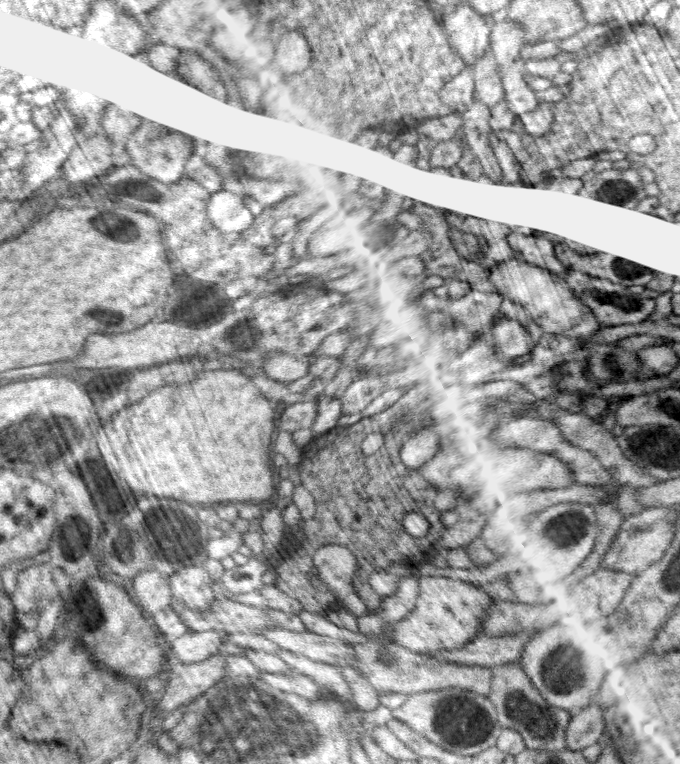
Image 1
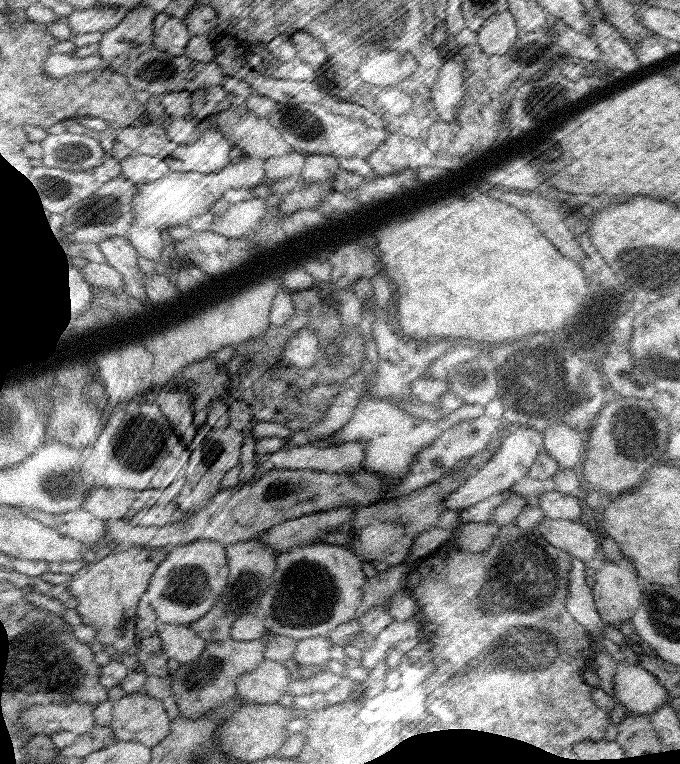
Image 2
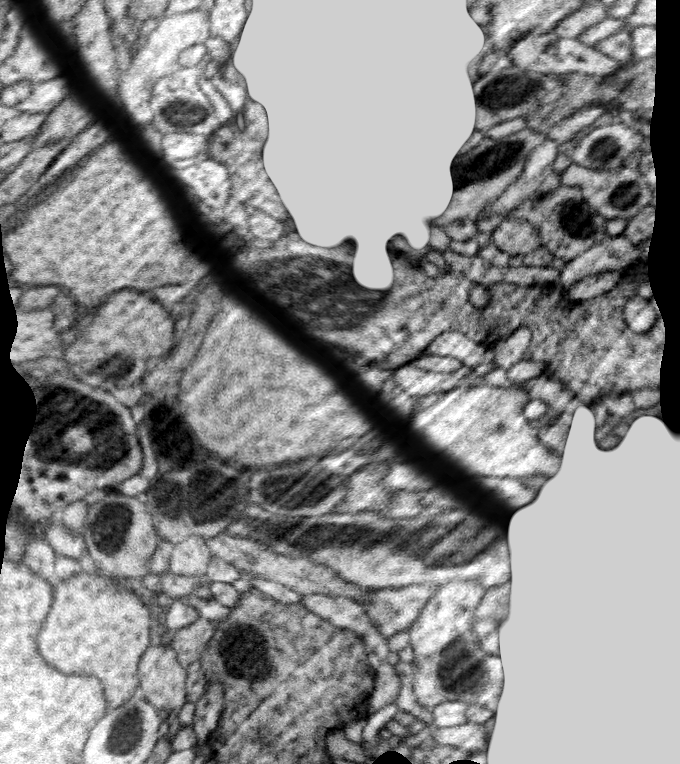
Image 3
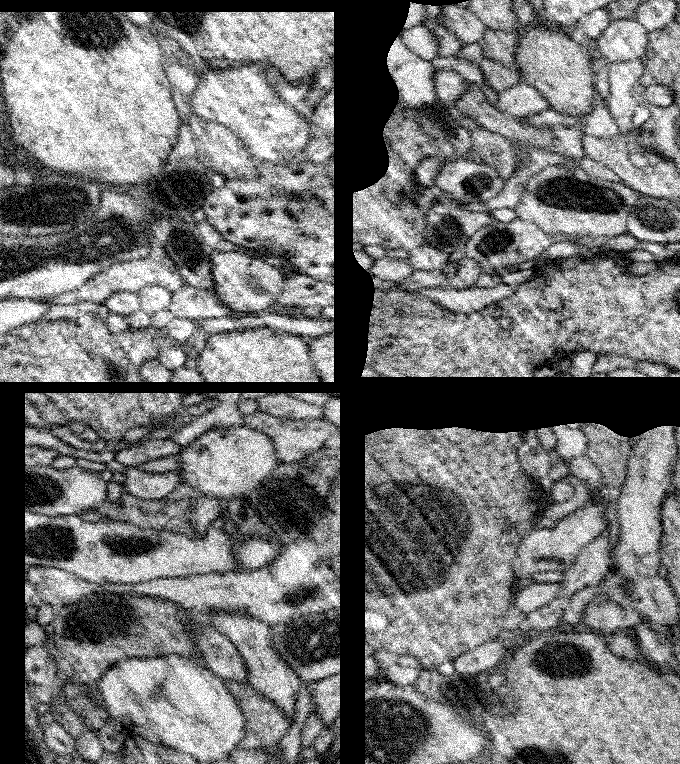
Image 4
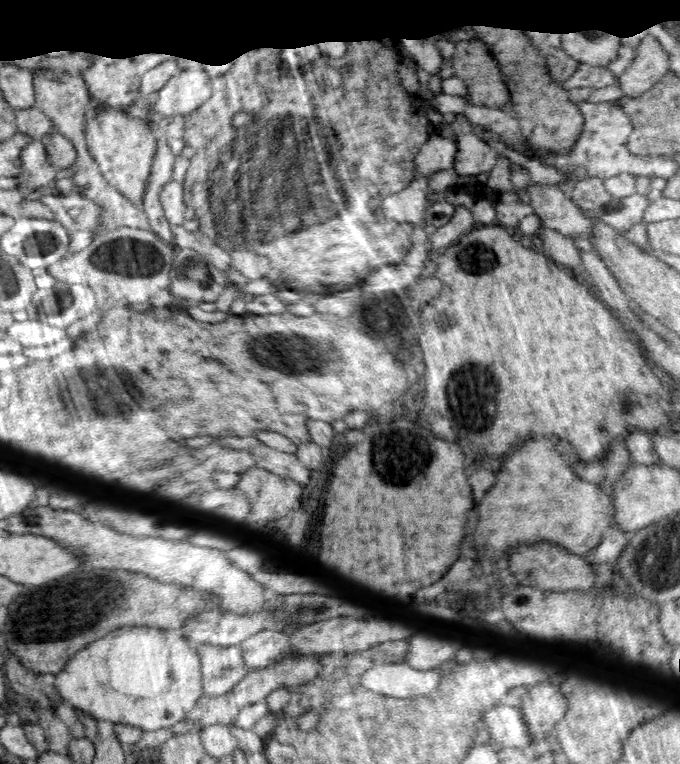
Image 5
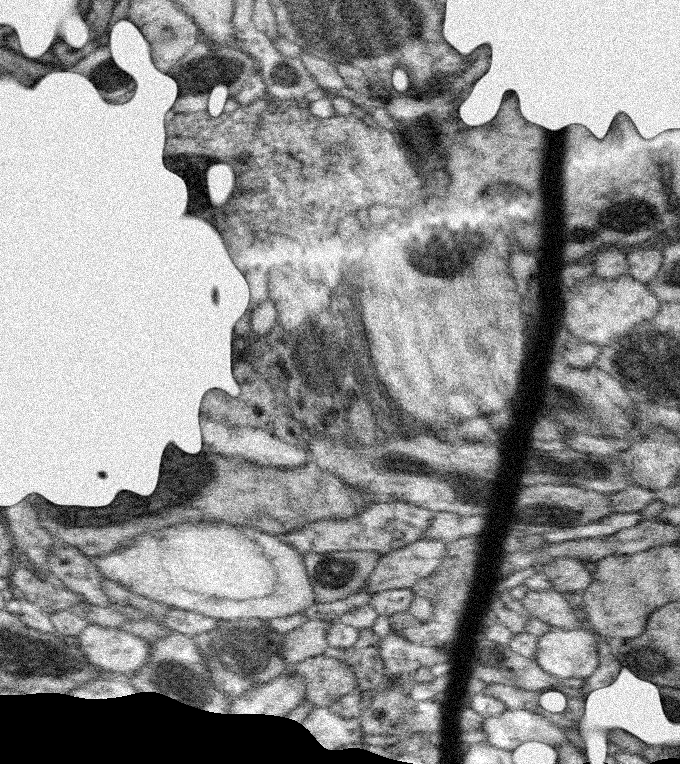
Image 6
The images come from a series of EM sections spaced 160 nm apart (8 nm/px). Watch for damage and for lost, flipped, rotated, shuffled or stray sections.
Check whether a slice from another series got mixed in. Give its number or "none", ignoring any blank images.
none

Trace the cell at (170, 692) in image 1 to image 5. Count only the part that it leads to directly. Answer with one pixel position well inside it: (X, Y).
(505, 722)

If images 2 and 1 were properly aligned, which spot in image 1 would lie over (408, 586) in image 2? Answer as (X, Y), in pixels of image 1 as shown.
(370, 720)

